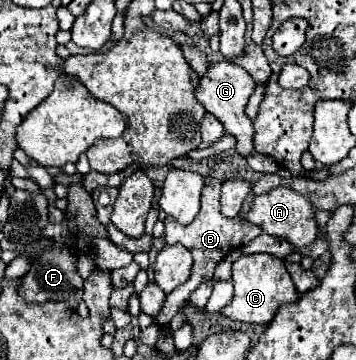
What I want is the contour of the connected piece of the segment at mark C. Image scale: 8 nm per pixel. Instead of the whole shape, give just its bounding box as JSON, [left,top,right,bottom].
[220,254,298,326]

